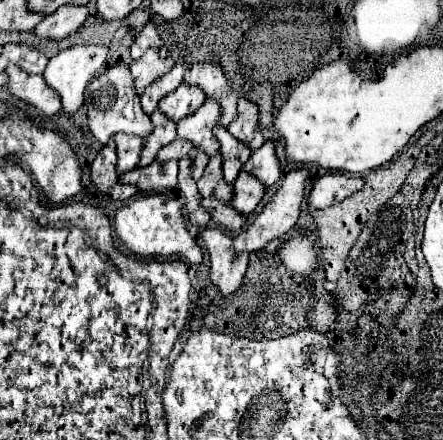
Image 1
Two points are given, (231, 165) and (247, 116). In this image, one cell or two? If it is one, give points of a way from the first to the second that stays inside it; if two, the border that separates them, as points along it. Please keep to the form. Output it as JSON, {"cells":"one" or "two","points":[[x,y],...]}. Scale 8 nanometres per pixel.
{"cells":"two","points":[[227,128],[227,130],[236,139],[238,139],[238,141],[241,141],[242,143],[245,143],[248,146]]}

